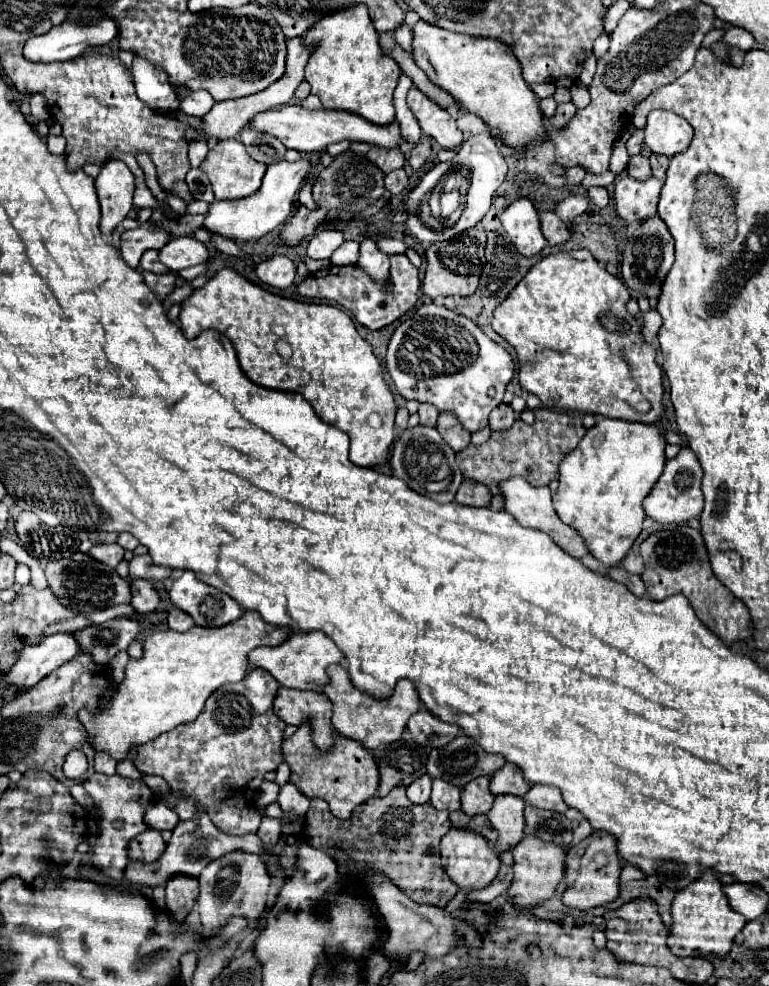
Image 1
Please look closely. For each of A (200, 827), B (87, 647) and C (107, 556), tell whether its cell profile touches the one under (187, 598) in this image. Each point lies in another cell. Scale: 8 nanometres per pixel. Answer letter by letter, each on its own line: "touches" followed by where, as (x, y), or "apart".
A: apart
B: apart
C: apart

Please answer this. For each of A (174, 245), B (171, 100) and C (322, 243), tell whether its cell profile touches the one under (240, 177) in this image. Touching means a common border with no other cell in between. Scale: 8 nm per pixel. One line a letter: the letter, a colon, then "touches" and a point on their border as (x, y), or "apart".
A: apart
B: apart
C: apart

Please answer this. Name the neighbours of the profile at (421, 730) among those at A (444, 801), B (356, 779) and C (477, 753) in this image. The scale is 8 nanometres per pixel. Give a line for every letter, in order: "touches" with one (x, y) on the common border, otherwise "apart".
A: apart
B: apart
C: touches (445, 744)

